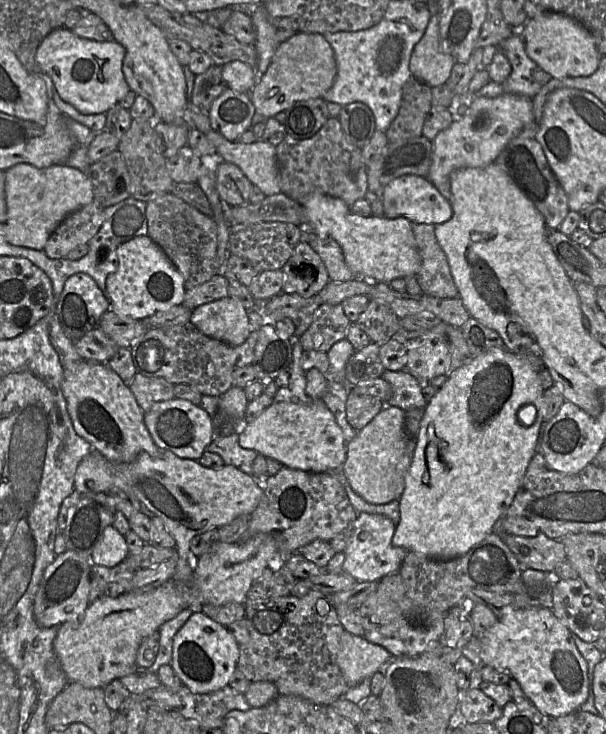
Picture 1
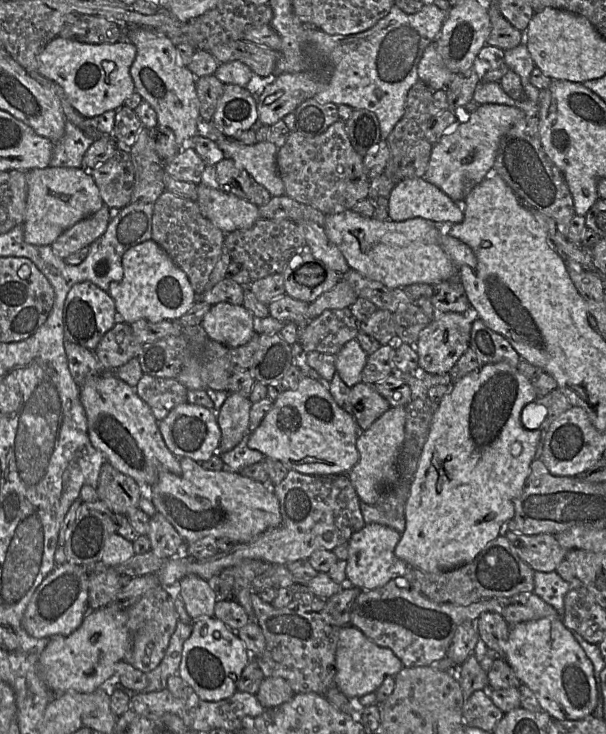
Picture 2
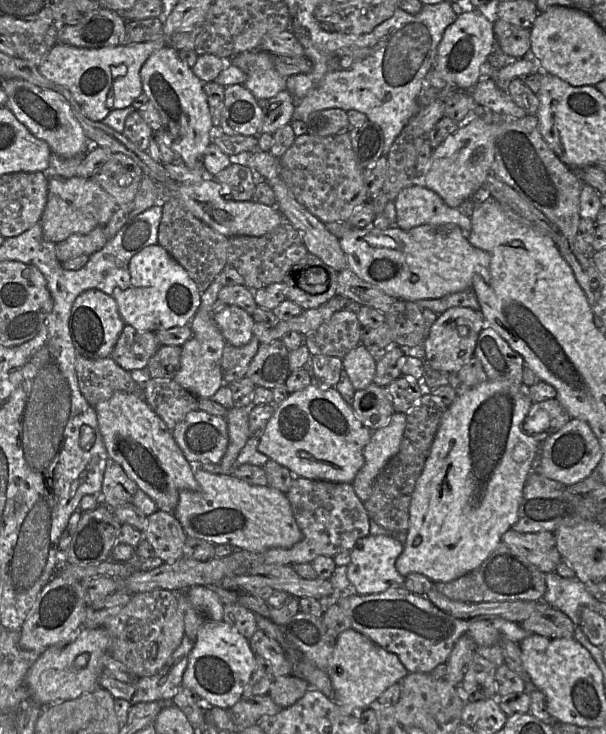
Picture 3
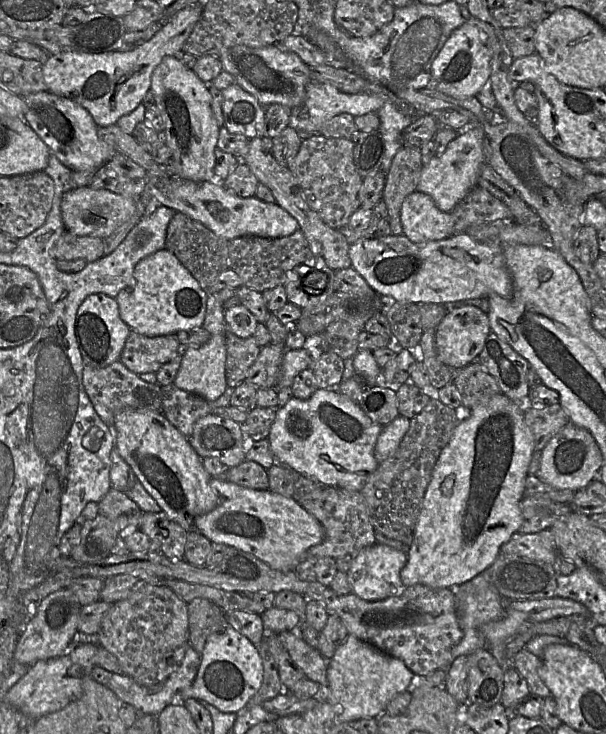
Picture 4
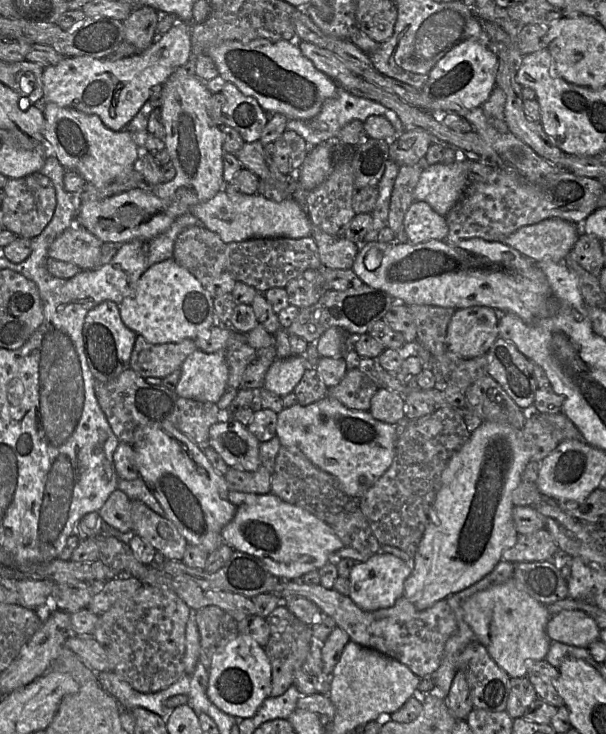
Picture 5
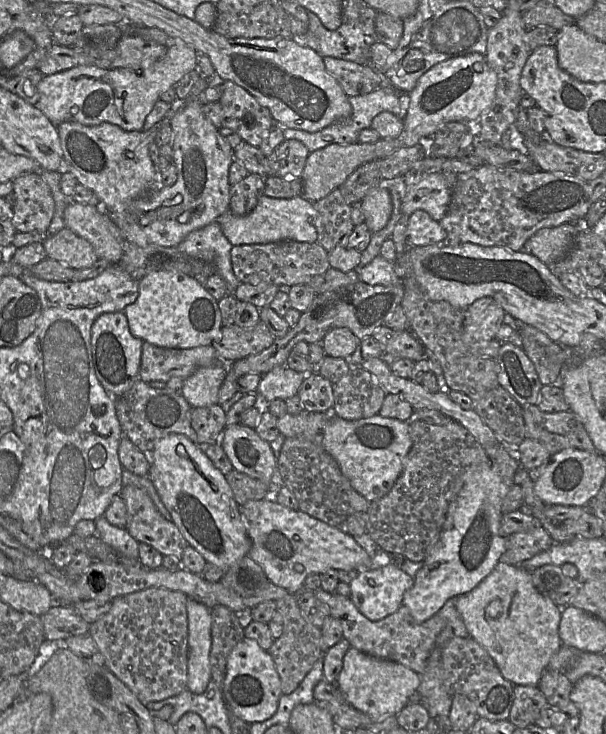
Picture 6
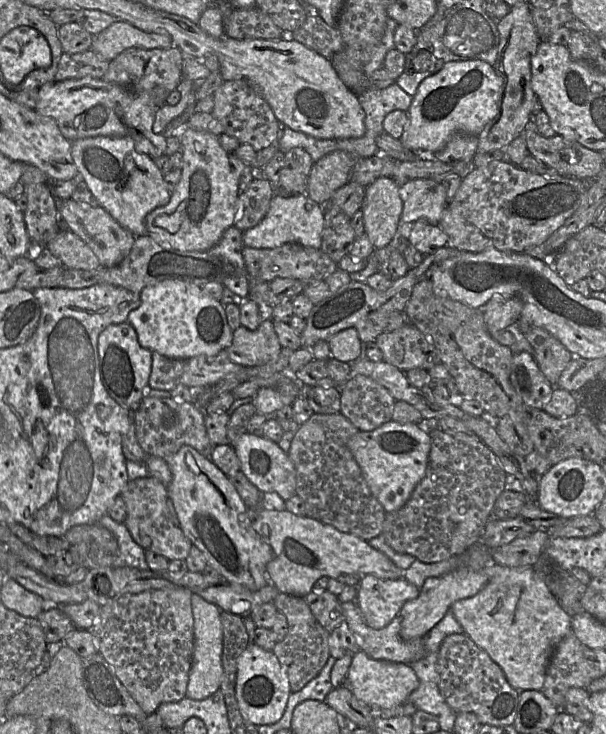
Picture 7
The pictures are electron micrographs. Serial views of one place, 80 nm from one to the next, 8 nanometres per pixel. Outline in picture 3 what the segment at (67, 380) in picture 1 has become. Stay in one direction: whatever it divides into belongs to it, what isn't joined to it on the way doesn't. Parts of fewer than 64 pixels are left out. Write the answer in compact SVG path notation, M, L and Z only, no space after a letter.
M116 392L95 407L108 457L117 462L145 494L164 512L173 513L182 490L197 491L192 464L185 458L171 430L142 396Z

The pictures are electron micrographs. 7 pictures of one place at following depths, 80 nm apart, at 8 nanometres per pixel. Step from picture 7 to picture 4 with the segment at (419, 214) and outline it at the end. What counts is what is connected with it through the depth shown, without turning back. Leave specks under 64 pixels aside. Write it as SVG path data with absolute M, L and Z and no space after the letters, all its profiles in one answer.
M471 125L451 140L445 151L436 154L423 167L417 190L428 194L443 212L450 212L476 186L481 167L486 163L484 133L477 125Z

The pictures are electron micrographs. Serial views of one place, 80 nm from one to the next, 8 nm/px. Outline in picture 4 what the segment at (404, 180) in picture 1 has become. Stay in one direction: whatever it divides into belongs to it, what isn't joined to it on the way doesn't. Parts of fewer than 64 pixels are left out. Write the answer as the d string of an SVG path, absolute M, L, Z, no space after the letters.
M418 190L404 199L400 210L400 221L403 234L414 243L442 240L454 234L454 219L451 213L441 211L428 194Z

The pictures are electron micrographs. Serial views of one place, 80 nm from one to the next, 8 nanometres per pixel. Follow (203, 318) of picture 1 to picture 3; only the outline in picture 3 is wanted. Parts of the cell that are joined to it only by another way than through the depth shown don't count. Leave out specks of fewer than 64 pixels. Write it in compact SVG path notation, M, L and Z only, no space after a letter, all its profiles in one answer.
M238 306L223 307L214 314L213 320L230 345L242 347L254 336L255 320L250 313Z

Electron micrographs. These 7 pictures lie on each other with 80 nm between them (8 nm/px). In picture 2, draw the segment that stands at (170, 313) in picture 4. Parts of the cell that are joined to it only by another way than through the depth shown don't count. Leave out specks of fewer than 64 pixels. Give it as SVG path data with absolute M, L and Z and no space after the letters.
M152 239L128 249L122 256L122 266L122 280L111 282L108 294L115 302L118 318L129 325L138 320L176 321L197 301L186 273Z

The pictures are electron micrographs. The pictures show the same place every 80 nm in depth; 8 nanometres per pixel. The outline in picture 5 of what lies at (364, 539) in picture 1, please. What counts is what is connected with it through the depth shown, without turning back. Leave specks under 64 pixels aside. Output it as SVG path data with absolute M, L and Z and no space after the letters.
M378 552L366 561L354 564L349 576L349 597L365 611L392 607L404 596L404 584L411 573L412 568L406 561L390 553Z

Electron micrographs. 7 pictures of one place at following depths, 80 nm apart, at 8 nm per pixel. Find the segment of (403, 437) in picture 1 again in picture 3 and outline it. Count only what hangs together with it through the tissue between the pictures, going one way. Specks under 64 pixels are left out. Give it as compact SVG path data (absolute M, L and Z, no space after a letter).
M395 412L385 426L372 431L370 441L364 448L365 463L352 482L357 496L363 502L370 497L375 478L399 451L406 428L406 416L405 413Z

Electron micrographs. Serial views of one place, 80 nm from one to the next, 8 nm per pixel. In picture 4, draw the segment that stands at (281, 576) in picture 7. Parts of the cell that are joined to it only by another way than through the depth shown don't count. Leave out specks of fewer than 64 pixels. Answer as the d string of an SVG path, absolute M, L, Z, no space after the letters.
M212 477L211 487L219 496L218 505L210 512L194 519L194 529L212 543L223 543L251 553L282 571L295 571L306 558L307 550L324 539L320 522L294 498L270 489L256 490Z

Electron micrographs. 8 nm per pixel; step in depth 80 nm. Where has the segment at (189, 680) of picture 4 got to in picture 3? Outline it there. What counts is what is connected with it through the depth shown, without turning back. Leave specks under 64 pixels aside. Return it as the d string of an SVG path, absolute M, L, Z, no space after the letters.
M185 635L157 674L139 678L135 683L125 683L103 672L98 680L99 686L109 691L115 699L125 699L132 705L152 701L172 703L182 685L183 674L193 646L194 641Z

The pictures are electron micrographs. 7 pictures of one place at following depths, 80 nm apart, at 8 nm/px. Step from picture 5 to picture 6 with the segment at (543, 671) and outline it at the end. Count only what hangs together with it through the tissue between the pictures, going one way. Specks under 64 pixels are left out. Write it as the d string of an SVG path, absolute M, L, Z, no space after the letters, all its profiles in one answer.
M547 668L537 687L542 691L550 705L565 712L568 716L579 716L579 710L570 698L573 683L563 672Z

